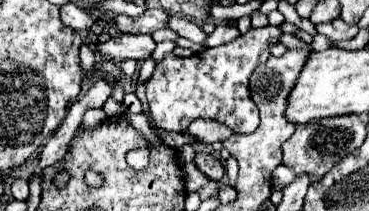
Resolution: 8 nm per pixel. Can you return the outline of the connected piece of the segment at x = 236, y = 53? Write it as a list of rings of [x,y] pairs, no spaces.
[[[268,25],[262,29],[250,29],[248,33],[240,35],[230,43],[224,43],[214,49],[204,49],[190,57],[178,57],[174,53],[164,55],[164,59],[154,69],[152,79],[146,83],[146,97],[154,123],[160,129],[172,131],[172,129],[188,129],[188,125],[198,117],[210,117],[220,123],[226,123],[228,127],[234,129],[234,133],[254,133],[260,121],[258,121],[258,107],[250,99],[250,91],[248,91],[250,73],[270,57],[270,45],[278,43],[280,35],[282,31],[278,27]]]

